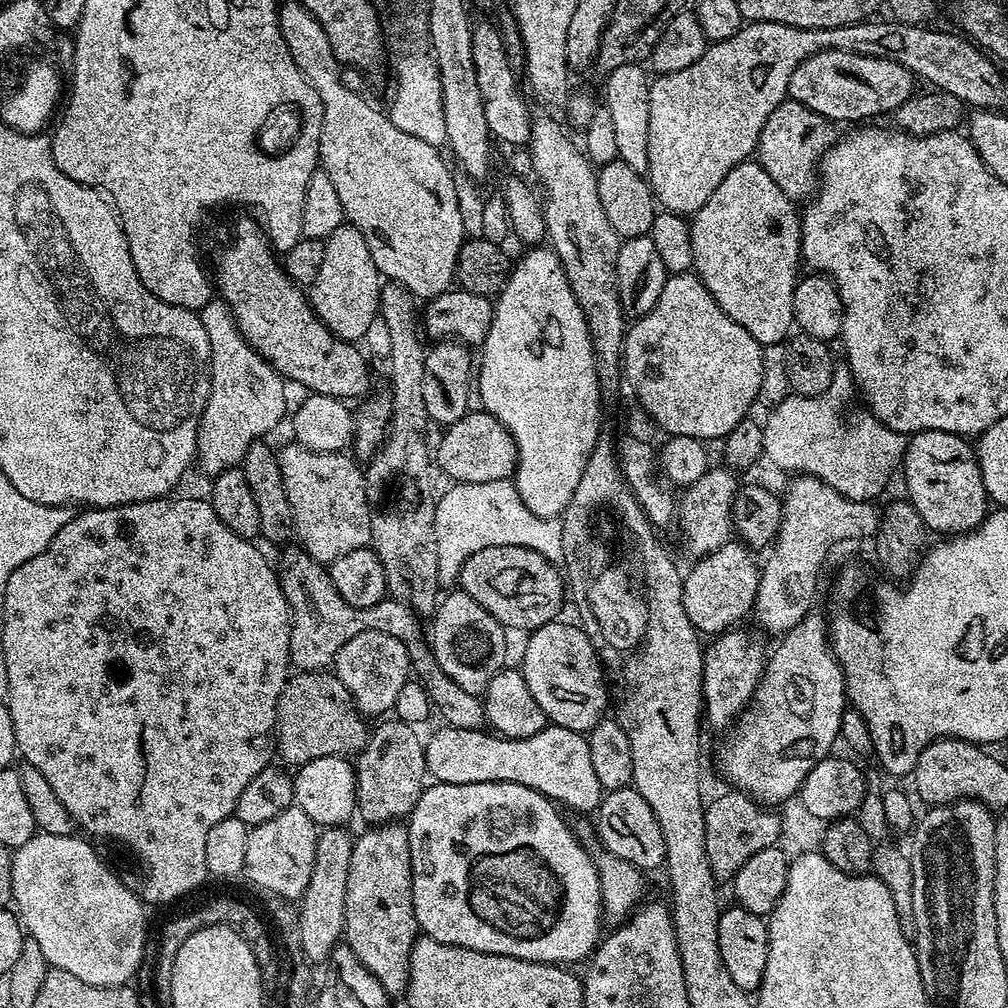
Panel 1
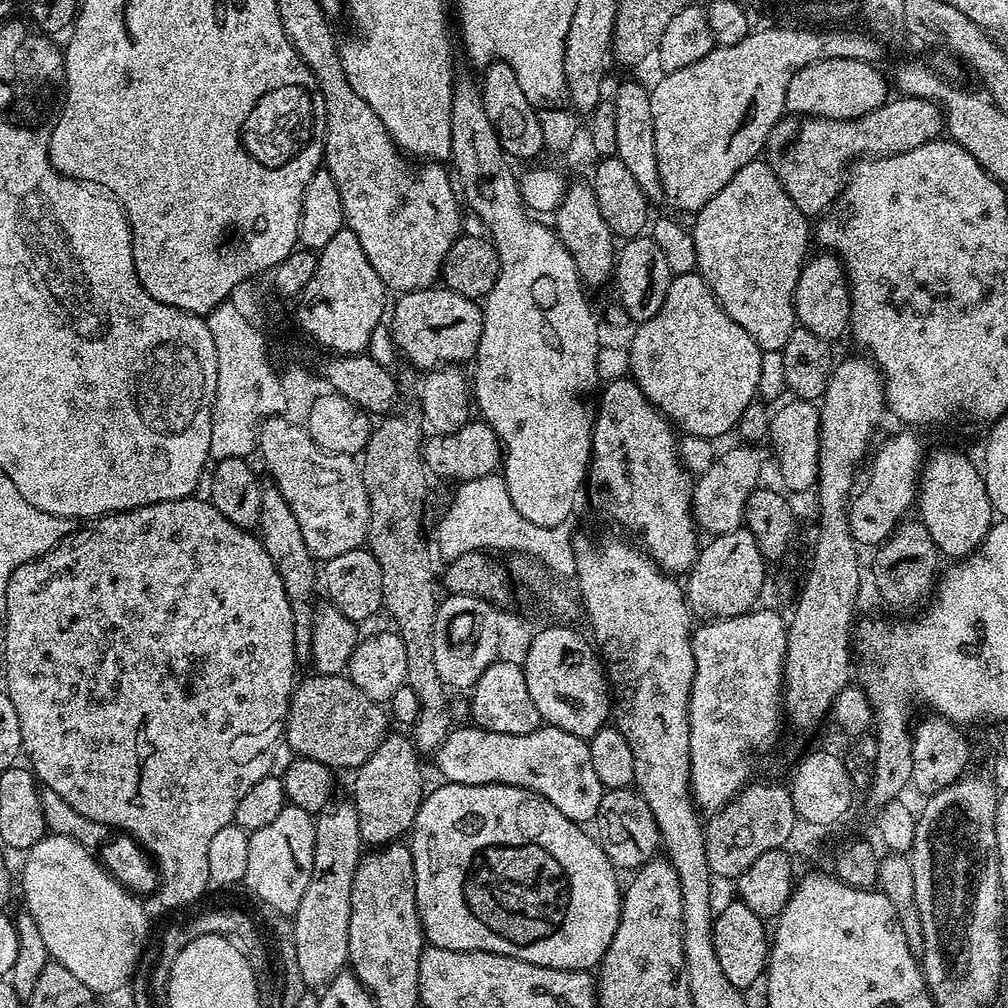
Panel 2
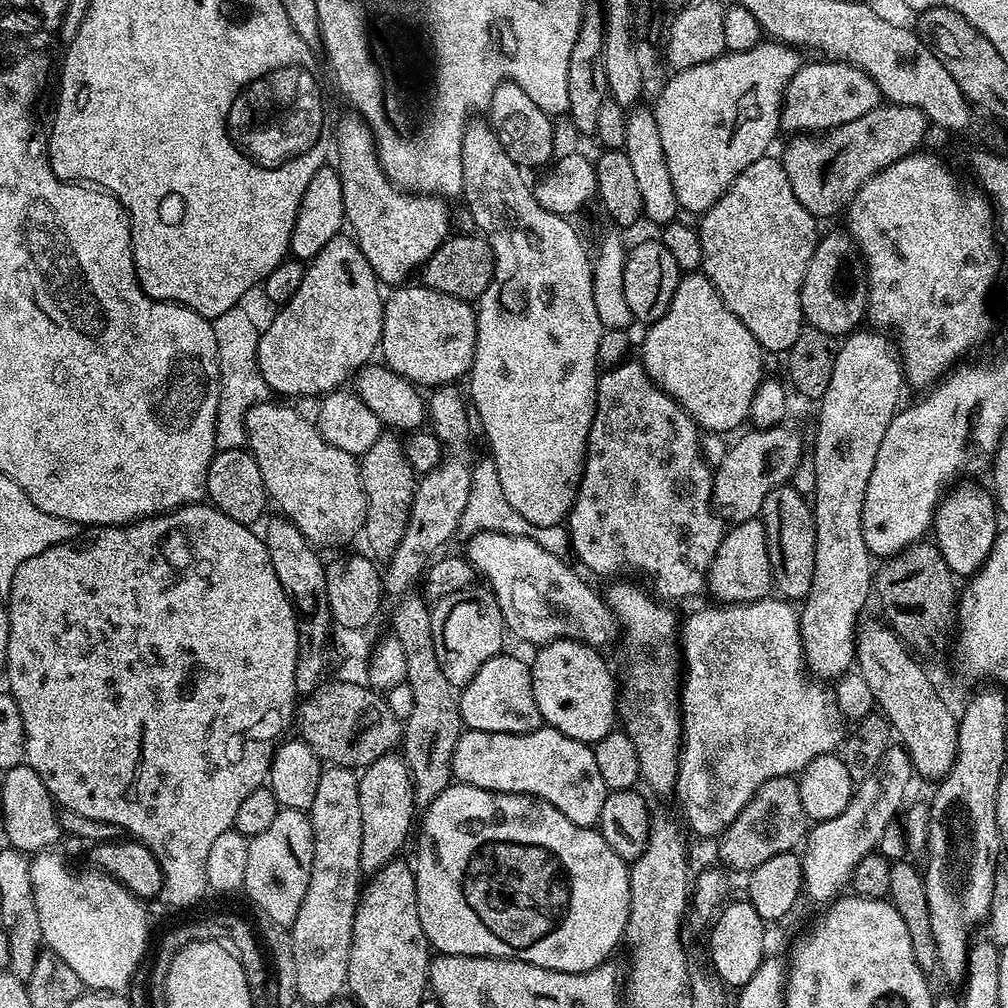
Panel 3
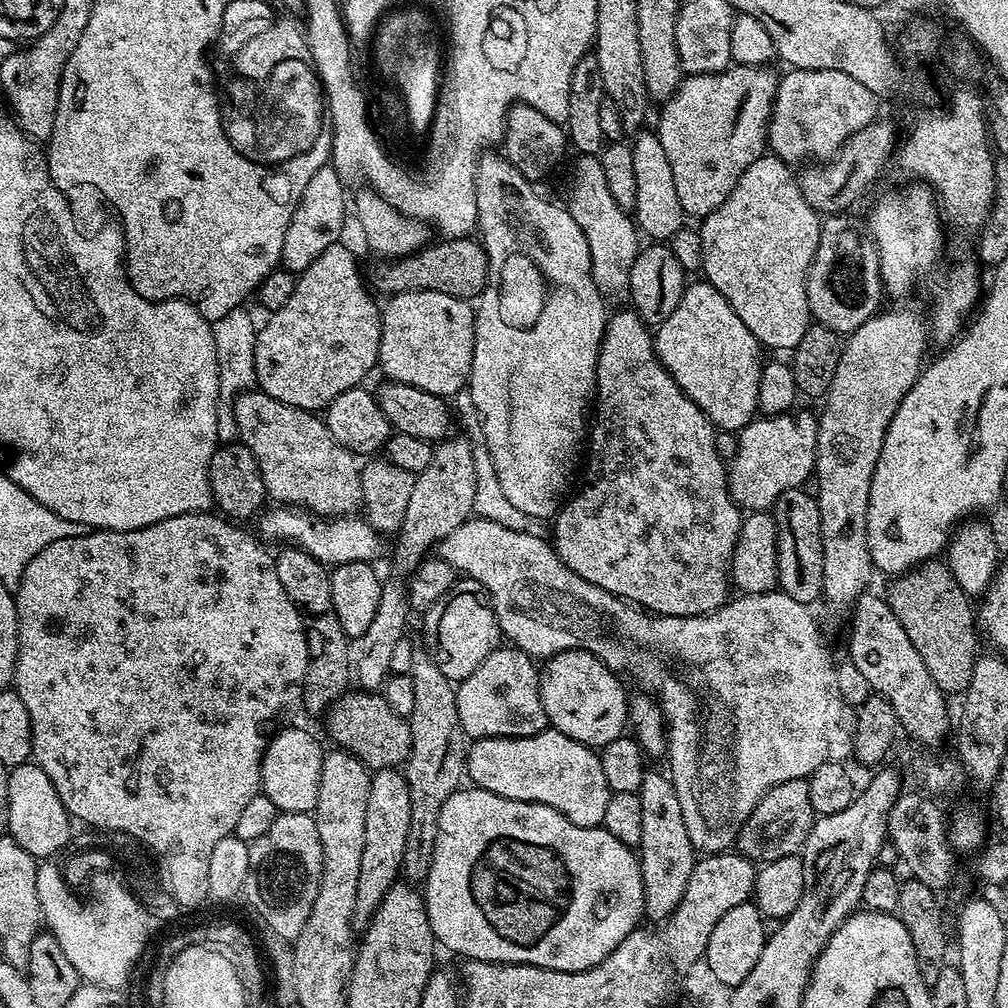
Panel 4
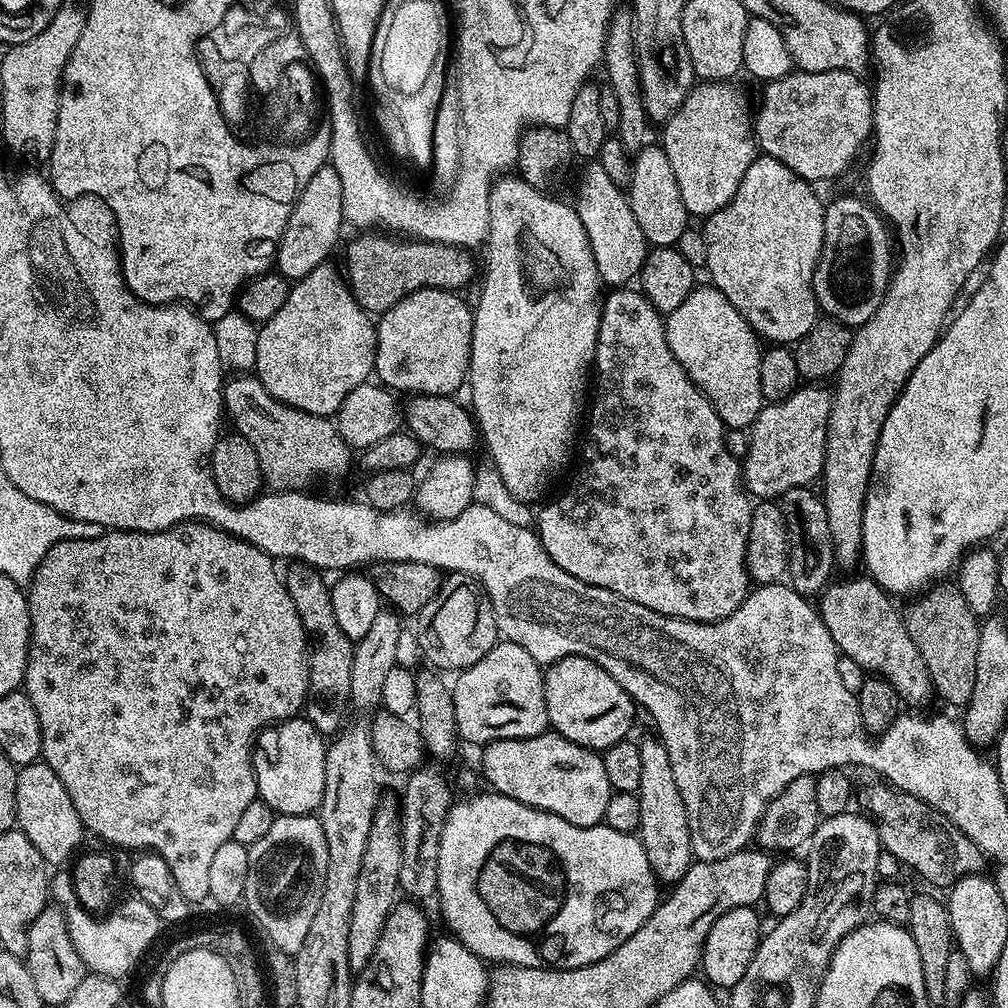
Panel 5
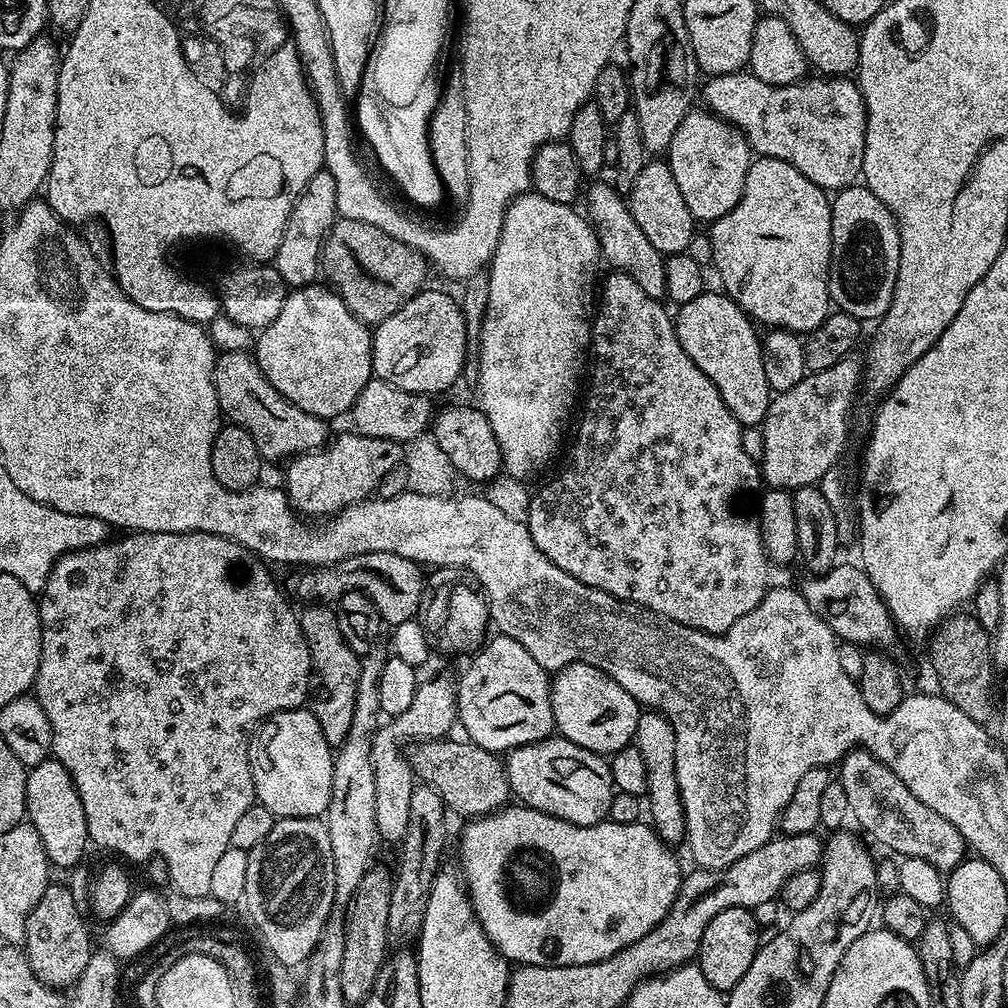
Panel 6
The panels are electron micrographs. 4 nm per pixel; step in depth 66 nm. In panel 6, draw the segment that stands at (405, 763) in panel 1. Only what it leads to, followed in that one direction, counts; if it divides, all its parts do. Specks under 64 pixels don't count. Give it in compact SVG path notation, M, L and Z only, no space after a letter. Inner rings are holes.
M379 866L368 869L358 886L355 897L350 905L344 921L344 945L342 946L342 994L349 1006L358 1006L370 994L374 982L378 978L380 968L390 955L387 938L387 922L392 905L392 882L394 876Z

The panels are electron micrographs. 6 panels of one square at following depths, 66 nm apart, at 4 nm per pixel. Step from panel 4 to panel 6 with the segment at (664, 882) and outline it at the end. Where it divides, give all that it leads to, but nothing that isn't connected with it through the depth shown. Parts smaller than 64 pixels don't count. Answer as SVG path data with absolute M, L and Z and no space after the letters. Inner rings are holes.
M641 711L636 727L634 746L642 754L646 765L646 812L652 815L651 827L656 829L660 839L668 846L675 846L686 836L686 818L682 806L682 794L678 790L678 774L674 770L674 728L660 712Z

